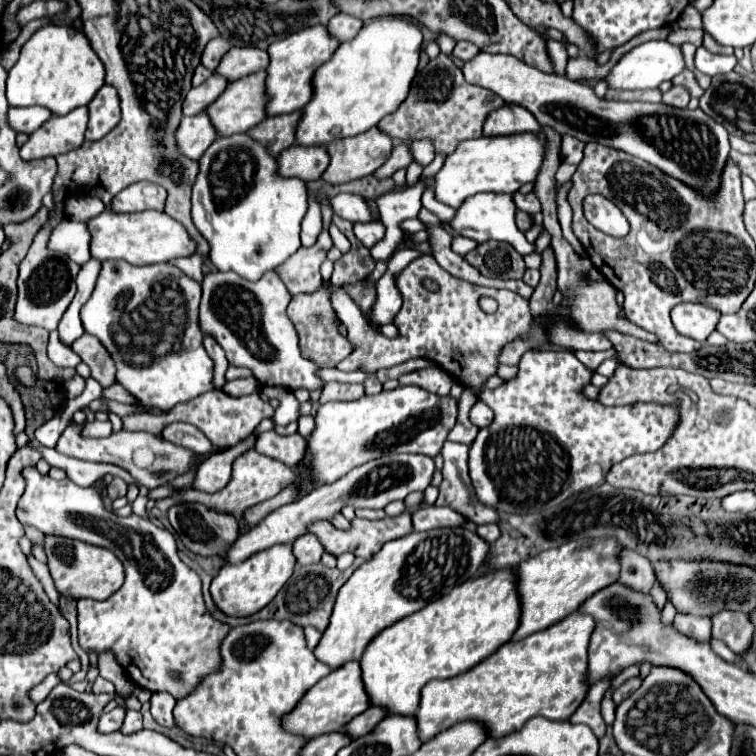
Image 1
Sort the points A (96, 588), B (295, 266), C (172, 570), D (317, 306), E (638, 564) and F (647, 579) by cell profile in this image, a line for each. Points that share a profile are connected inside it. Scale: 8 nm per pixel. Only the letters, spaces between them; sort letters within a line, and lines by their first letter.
A
B
C
D
E F

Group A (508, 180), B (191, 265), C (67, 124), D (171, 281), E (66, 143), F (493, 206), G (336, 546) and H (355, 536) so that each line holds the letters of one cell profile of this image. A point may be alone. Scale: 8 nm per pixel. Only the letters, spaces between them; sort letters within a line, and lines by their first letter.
A
B
C E
D
F
G H

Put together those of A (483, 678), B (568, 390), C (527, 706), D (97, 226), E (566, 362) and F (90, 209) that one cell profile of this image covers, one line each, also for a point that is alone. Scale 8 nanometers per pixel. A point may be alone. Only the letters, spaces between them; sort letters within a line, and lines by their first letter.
A C
B E
D
F

